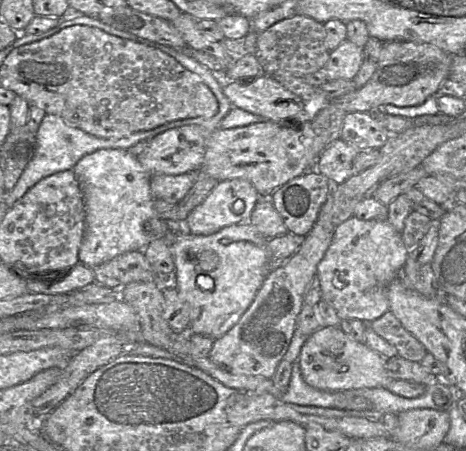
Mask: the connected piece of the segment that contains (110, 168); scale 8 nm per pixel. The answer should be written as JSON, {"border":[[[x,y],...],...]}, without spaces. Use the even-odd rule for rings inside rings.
{"border":[[[100,149],[82,157],[73,167],[85,202],[85,230],[78,259],[93,269],[114,257],[132,251],[141,251],[151,243],[145,224],[158,219],[154,209],[154,198],[150,190],[152,175],[141,165],[136,156],[124,149]]]}

